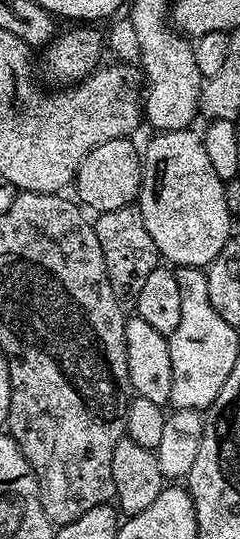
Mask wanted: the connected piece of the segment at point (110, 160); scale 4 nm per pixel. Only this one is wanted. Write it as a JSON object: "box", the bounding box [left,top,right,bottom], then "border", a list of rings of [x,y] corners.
{"box":[75,137,143,214],"border":[[[132,137],[107,140],[107,144],[99,144],[87,152],[83,164],[79,164],[75,179],[76,197],[82,207],[102,214],[136,203],[137,196],[141,193],[143,154],[133,141]]]}

